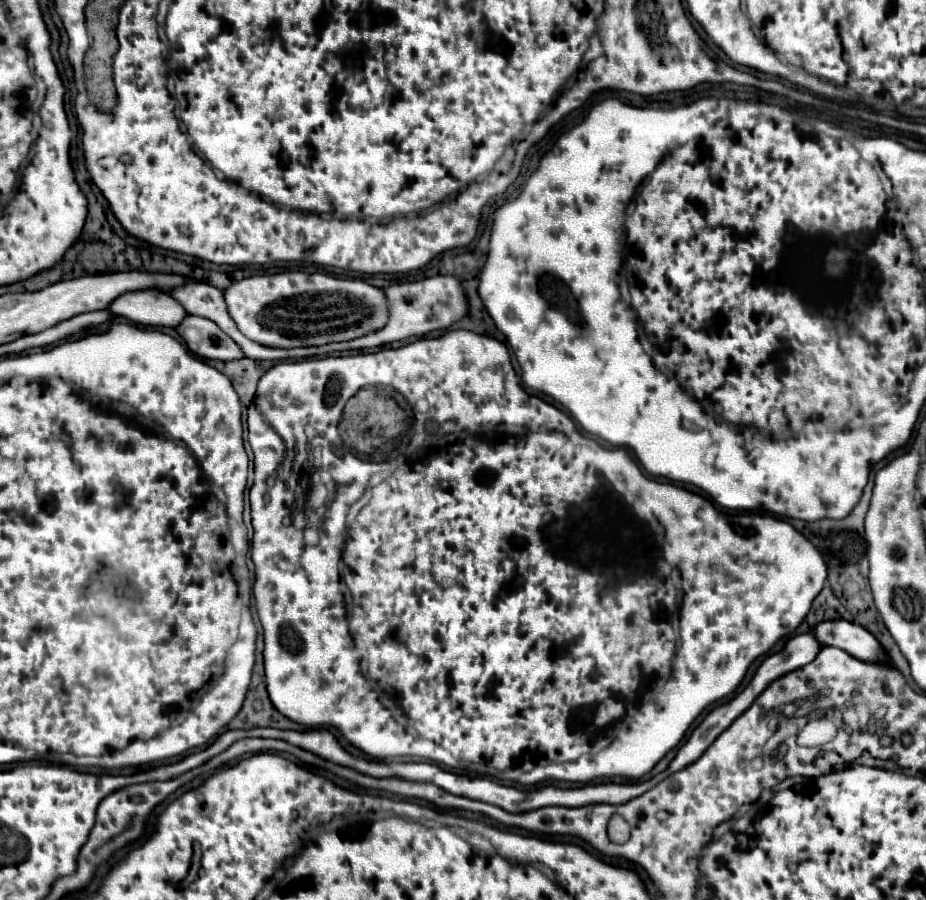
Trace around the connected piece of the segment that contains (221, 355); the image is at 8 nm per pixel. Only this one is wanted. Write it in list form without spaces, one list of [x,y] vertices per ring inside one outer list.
[[[189,315],[177,333],[185,339],[187,347],[199,357],[217,361],[237,361],[245,357],[241,347],[209,319]]]

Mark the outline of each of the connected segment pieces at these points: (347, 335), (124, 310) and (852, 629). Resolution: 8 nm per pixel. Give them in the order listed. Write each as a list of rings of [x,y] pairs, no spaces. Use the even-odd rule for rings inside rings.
[[[285,271],[277,275],[249,277],[225,289],[225,299],[229,313],[243,335],[263,345],[283,349],[351,341],[383,329],[389,321],[387,297],[379,287],[369,285],[363,279],[337,279],[325,273],[309,275],[301,271]]]
[[[137,291],[121,295],[109,309],[113,315],[123,315],[137,325],[177,329],[187,317],[185,307],[161,291]]]
[[[823,621],[813,629],[823,645],[833,645],[865,663],[891,663],[881,643],[859,623],[853,621]]]

